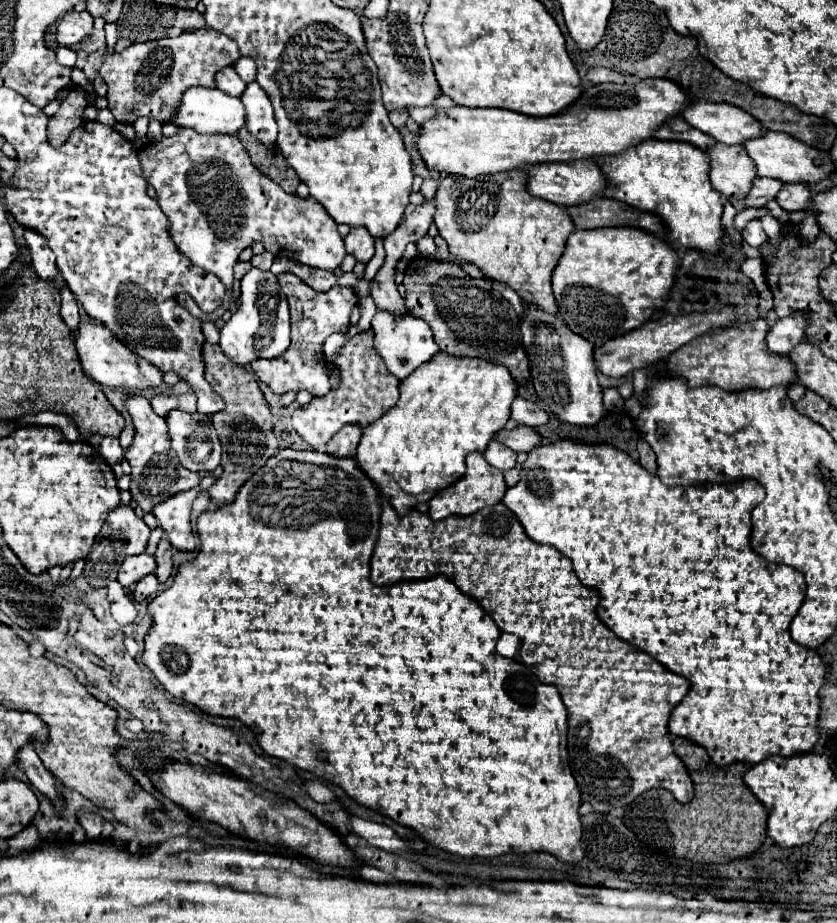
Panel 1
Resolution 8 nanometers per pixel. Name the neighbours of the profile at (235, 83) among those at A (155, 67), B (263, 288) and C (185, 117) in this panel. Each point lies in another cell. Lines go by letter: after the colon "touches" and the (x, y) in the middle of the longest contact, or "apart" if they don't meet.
A: touches (217, 71)
B: apart
C: touches (226, 93)

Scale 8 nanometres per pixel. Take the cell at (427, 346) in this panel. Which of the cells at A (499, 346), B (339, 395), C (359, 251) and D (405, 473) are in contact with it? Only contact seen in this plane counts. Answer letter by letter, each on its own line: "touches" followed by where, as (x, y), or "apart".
A: touches (428, 325)
B: touches (382, 358)
C: apart
D: touches (420, 366)

